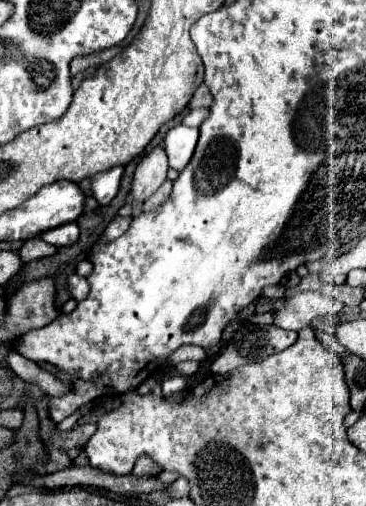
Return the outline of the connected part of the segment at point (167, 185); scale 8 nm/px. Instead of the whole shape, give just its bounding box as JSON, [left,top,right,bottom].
[143,181,171,211]

